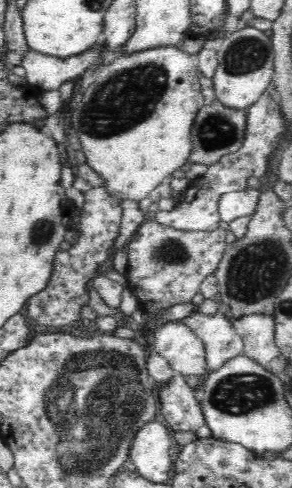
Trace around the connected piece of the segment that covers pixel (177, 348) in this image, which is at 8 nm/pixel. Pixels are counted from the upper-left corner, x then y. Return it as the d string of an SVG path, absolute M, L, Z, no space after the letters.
M181 321L165 322L157 326L154 333L153 350L166 358L170 369L182 377L202 377L208 373L205 362L205 349L202 340L193 334L193 331Z

